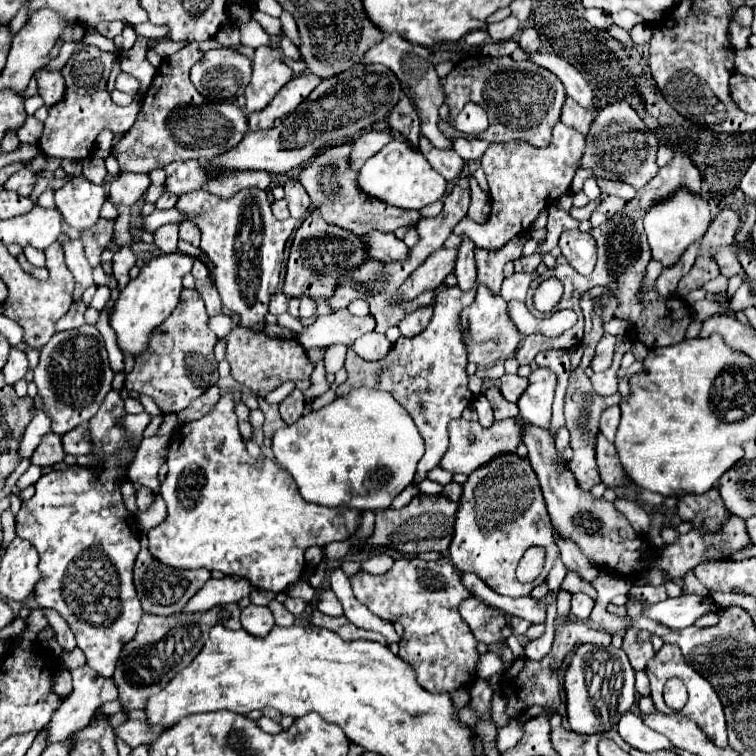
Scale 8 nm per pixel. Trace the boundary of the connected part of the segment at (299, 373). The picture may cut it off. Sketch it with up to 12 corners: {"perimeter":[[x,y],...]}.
{"perimeter":[[232,329],[232,377],[258,397],[310,379],[300,343]]}

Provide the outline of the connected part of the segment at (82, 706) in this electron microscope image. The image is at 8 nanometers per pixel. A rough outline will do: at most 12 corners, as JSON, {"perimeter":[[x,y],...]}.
{"perimeter":[[84,665],[70,671],[74,691],[50,719],[48,743],[84,727],[118,699],[114,679]]}

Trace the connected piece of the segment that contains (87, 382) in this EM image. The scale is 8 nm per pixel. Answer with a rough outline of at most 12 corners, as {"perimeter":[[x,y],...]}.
{"perimeter":[[96,325],[62,331],[34,371],[52,431],[88,423],[114,371]]}

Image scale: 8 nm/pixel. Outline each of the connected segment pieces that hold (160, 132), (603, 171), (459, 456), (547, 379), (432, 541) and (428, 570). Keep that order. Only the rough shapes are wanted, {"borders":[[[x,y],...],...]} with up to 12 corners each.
{"borders":[[[214,38],[162,61],[120,171],[212,159],[248,131],[238,105],[206,101],[188,77]],[[626,101],[596,111],[580,167],[640,189],[658,141]],[[512,419],[482,427],[448,423],[450,447],[440,467],[470,475],[492,455],[516,451]],[[534,367],[520,415],[550,429],[556,377]],[[416,495],[376,511],[368,543],[400,553],[446,551],[456,503]],[[446,557],[350,577],[404,627],[402,661],[428,693],[472,685],[470,591]]]}

